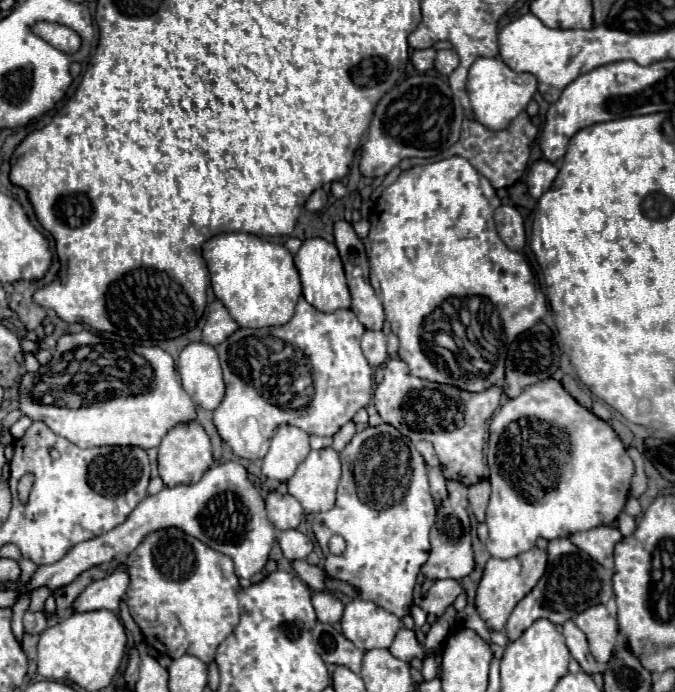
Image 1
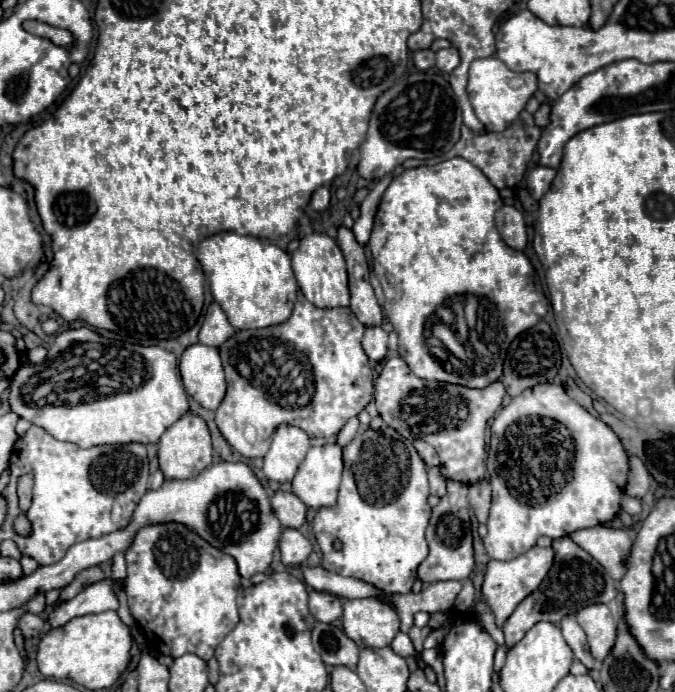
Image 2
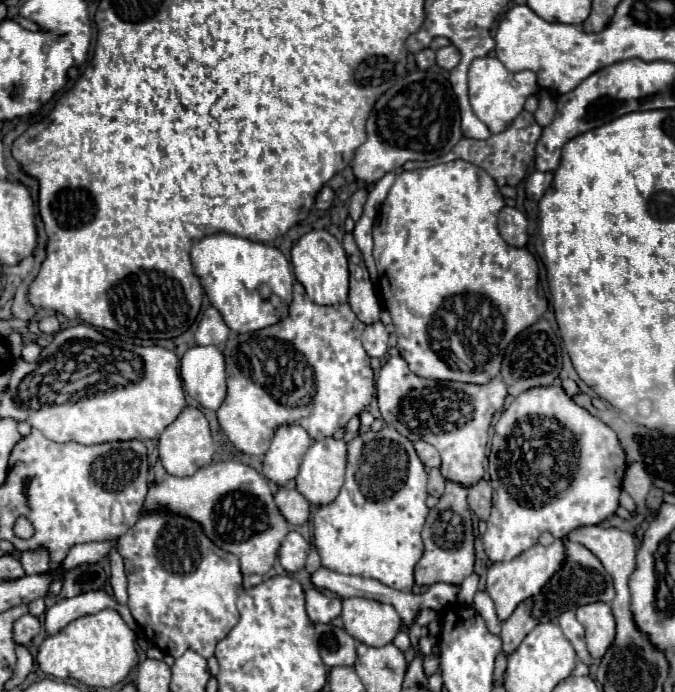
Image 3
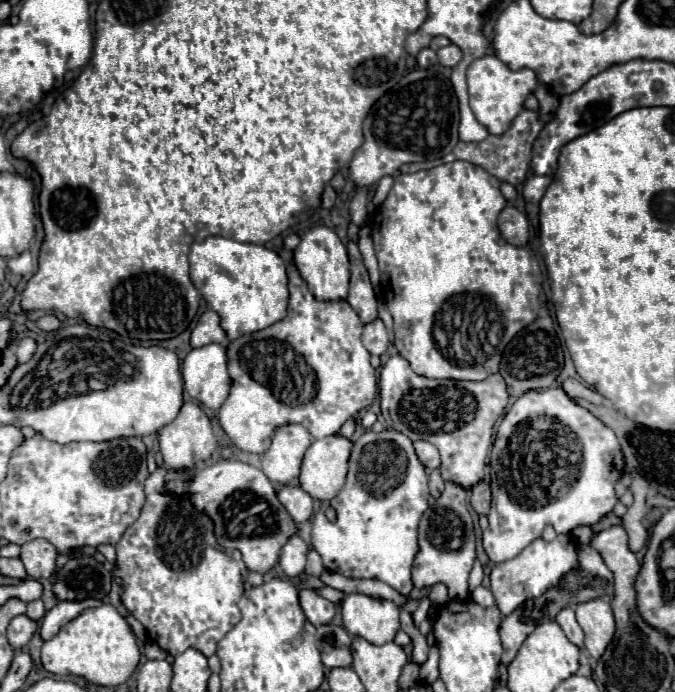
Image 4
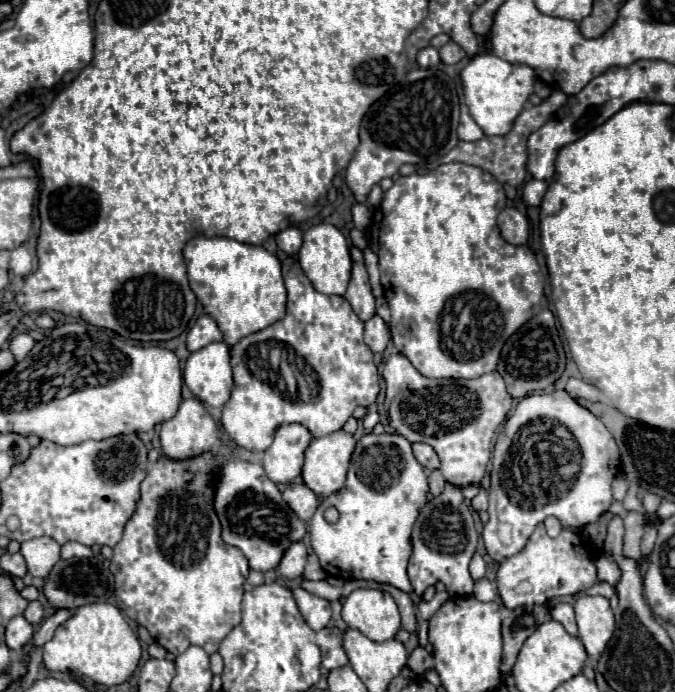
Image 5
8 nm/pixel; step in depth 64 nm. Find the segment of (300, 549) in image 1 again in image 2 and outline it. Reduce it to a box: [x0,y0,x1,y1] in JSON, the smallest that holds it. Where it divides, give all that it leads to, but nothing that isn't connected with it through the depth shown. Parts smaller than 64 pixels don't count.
[280,528,312,566]

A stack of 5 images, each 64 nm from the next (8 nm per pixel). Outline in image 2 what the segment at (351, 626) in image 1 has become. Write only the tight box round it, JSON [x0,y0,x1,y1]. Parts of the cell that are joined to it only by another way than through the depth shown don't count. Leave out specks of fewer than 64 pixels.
[342,598,400,648]

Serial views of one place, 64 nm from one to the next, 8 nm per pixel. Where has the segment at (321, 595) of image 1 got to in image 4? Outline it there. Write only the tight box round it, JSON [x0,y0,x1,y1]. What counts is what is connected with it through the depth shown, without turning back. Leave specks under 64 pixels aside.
[300,590,338,626]

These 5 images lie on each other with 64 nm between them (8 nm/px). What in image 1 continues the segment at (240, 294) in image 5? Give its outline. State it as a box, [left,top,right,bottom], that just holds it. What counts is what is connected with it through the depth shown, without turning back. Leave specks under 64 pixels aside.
[202,232,302,328]

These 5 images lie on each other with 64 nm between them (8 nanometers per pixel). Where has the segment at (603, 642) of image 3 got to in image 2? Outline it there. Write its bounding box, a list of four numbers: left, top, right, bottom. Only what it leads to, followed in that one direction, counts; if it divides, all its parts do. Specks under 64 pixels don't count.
[576,604,618,662]

